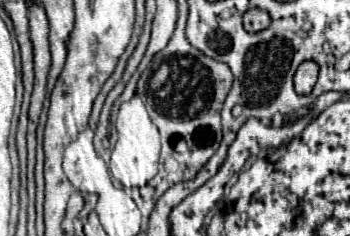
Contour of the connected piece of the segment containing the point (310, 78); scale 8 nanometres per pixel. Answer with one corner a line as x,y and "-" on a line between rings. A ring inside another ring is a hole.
304,61
294,75
294,89
298,95
308,95
318,79
318,65
314,61

